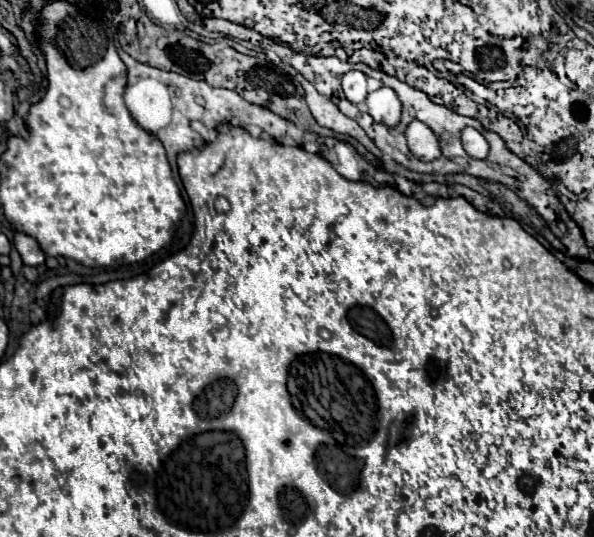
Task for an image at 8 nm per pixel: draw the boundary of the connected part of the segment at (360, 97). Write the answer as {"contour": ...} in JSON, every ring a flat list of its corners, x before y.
{"contour":[[350,71,342,77,342,89,344,89,344,95,350,103,364,103,366,101,366,75,360,73,360,71]]}

